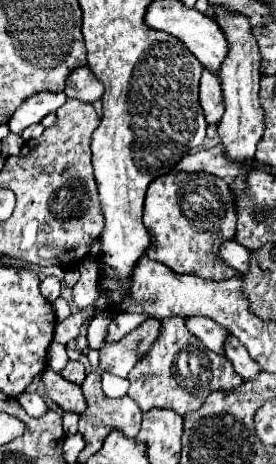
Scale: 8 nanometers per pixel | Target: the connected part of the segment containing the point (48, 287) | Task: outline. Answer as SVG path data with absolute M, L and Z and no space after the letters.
M46 276L42 282L40 282L40 292L42 296L52 304L58 296L60 296L60 280L56 276Z

